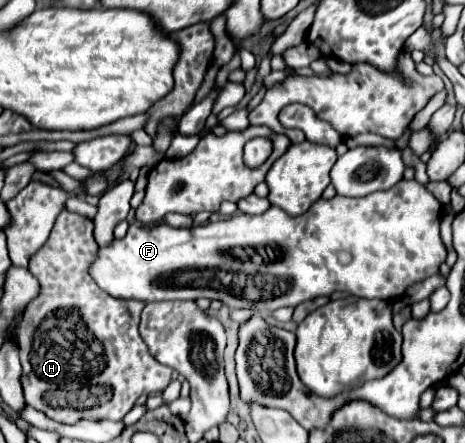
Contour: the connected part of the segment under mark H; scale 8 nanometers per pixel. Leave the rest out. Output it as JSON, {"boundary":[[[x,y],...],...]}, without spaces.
{"boundary":[[[64,208],[54,222],[48,242],[34,256],[30,256],[28,262],[28,270],[40,282],[40,294],[36,296],[36,300],[32,300],[32,304],[28,304],[24,320],[18,328],[20,360],[24,368],[24,400],[26,404],[34,406],[50,420],[60,424],[76,424],[80,420],[104,418],[122,420],[142,394],[162,392],[172,380],[172,370],[150,356],[148,346],[138,334],[140,312],[144,304],[136,300],[118,300],[110,294],[104,294],[88,274],[88,268],[96,258],[98,250],[92,230],[94,224],[90,218]]]}

